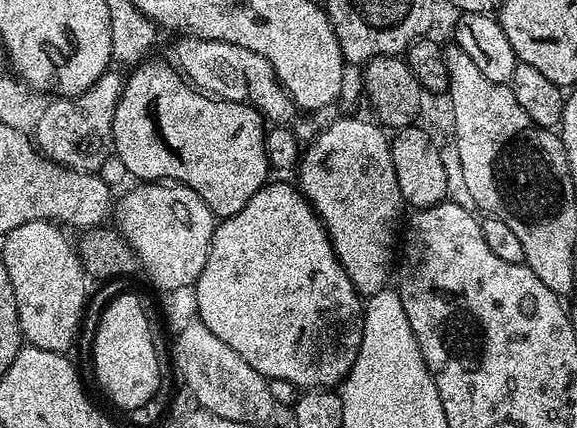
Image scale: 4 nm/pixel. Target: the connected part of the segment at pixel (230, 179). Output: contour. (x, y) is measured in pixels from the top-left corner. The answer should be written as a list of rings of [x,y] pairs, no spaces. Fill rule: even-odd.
[[[143,62],[134,69],[135,72],[130,77],[126,77],[123,93],[117,102],[117,110],[113,114],[113,152],[123,163],[123,168],[127,172],[132,172],[136,176],[136,181],[143,182],[148,178],[162,178],[167,182],[184,184],[187,188],[191,188],[197,193],[209,207],[216,217],[232,216],[237,214],[237,210],[241,210],[241,206],[245,206],[245,202],[249,202],[249,198],[253,198],[253,194],[257,194],[257,190],[261,190],[264,184],[268,183],[269,165],[267,162],[267,151],[265,150],[265,121],[259,111],[252,104],[242,104],[241,102],[229,102],[228,100],[214,99],[194,88],[179,75],[178,71],[170,63],[149,64]]]

